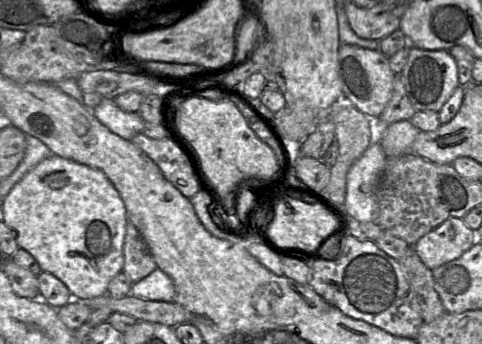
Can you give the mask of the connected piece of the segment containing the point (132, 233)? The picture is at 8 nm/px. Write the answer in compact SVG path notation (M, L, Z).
M127 219L126 233L123 244L123 272L132 283L148 276L157 264L138 229Z

